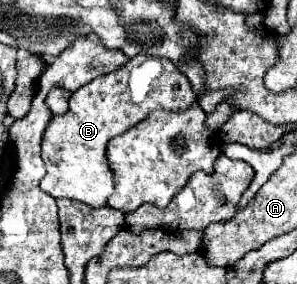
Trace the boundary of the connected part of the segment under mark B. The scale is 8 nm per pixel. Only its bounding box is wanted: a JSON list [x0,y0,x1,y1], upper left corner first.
[41,54,197,208]

